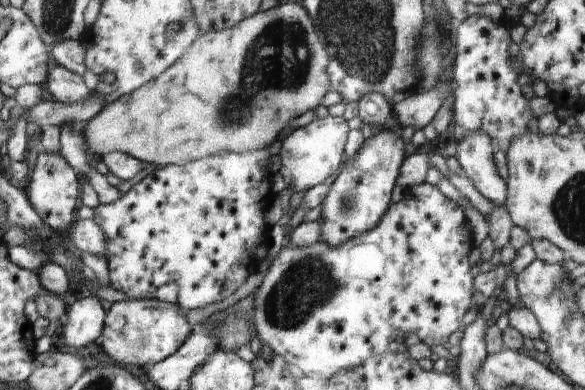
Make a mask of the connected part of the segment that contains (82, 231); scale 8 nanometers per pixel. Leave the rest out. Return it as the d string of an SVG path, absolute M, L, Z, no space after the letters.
M93 219L77 220L69 238L63 243L73 242L78 250L91 255L103 255L106 258L107 244L104 231Z

